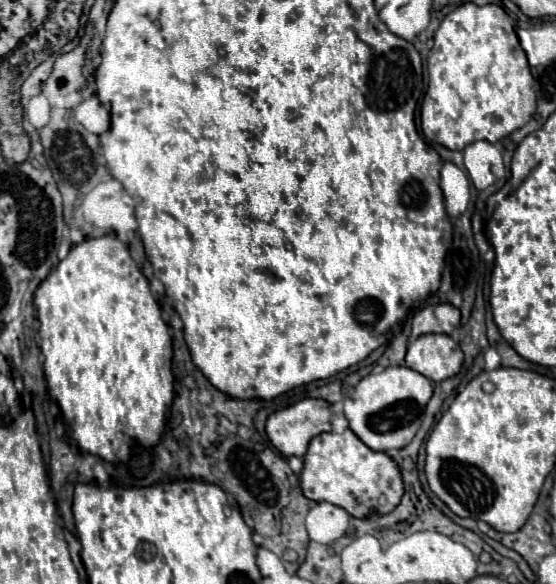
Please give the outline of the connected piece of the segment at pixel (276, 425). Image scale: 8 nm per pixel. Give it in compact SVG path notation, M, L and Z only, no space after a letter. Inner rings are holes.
M302 399L302 401L290 405L286 409L280 409L276 413L272 413L266 421L266 435L268 435L270 443L282 455L302 457L306 453L306 447L308 447L312 437L316 437L320 433L326 433L326 431L332 431L330 419L332 419L332 405L328 401L324 401L324 399Z

